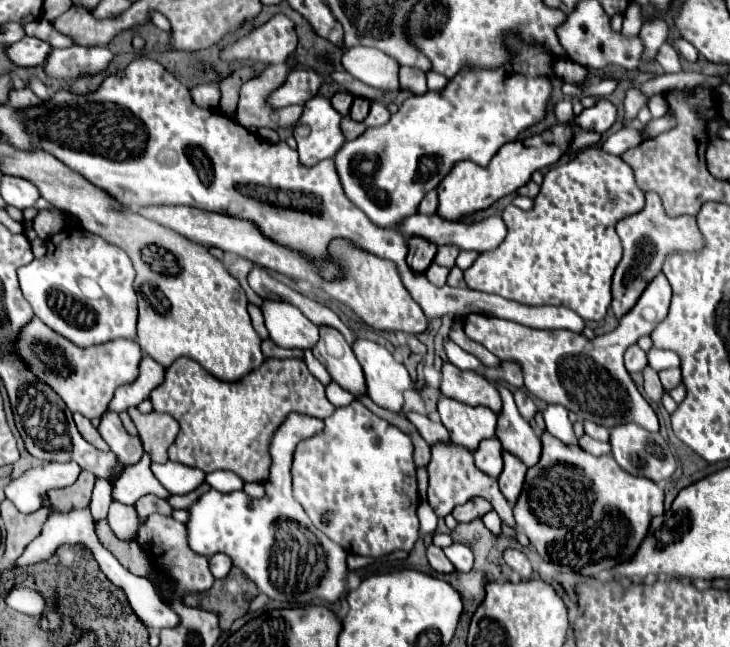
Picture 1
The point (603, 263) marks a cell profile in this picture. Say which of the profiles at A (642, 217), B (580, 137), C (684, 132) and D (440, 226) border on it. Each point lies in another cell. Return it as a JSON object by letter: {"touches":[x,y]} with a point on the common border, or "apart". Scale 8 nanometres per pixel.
{"A":{"touches":[622,247]},"B":{"touches":[583,148]},"C":{"touches":[633,173]},"D":{"touches":[503,238]}}

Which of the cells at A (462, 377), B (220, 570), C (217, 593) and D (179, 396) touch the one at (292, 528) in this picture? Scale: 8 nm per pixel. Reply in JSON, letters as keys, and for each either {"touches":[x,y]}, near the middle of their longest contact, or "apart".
{"A":"apart","B":{"touches":[224,553]},"C":{"touches":[241,569]},"D":{"touches":[277,430]}}

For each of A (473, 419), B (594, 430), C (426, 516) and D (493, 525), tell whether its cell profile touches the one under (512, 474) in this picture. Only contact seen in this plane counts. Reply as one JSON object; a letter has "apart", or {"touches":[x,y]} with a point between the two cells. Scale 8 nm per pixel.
{"A":"apart","B":"apart","C":"apart","D":"apart"}

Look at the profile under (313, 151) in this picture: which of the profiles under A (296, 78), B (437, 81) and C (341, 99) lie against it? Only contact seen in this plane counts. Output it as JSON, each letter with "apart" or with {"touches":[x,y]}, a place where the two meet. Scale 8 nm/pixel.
{"A":{"touches":[309,99]},"B":"apart","C":{"touches":[335,108]}}

